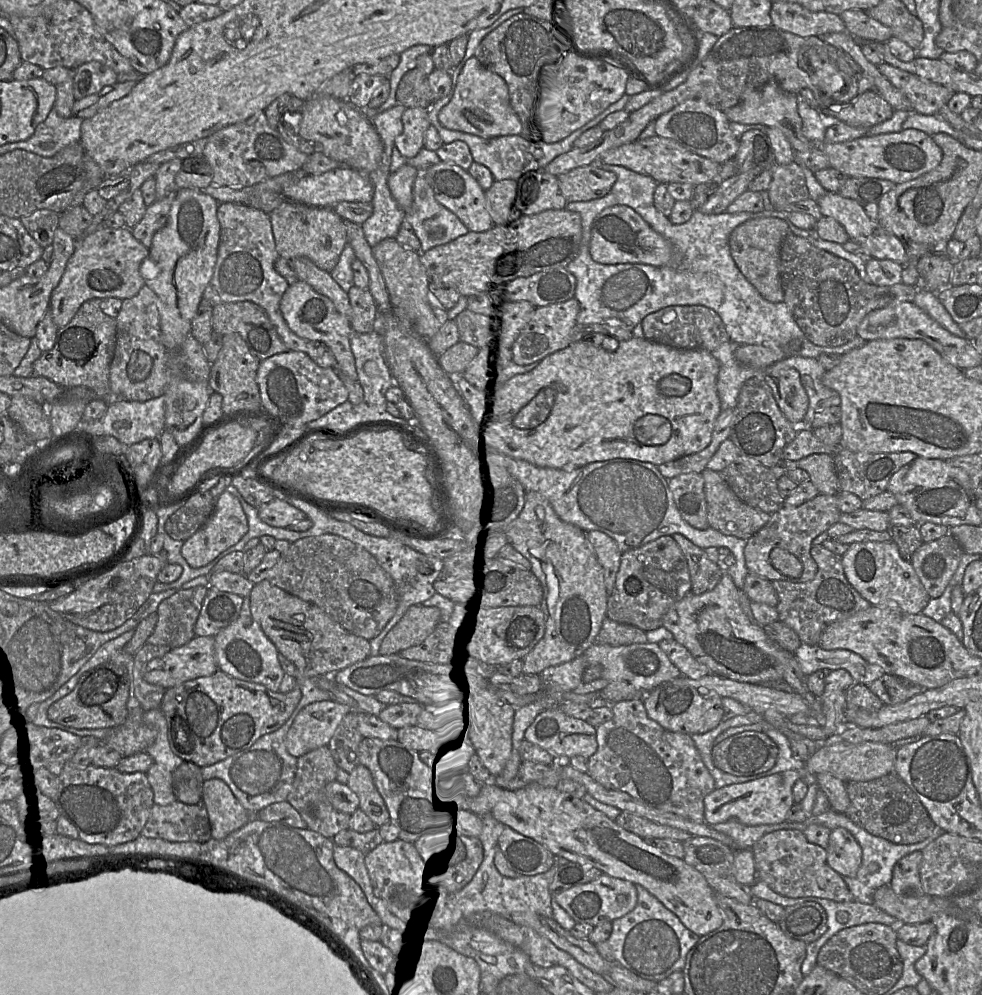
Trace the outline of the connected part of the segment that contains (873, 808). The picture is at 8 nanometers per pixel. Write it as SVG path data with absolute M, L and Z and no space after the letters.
M894 772L870 781L844 782L850 805L844 814L868 833L895 844L922 842L936 828L919 798Z

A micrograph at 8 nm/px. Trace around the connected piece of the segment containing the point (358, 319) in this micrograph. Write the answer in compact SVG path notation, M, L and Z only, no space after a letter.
M354 285L347 291L347 295L352 309L350 326L353 333L372 332L377 316L377 306L370 291Z

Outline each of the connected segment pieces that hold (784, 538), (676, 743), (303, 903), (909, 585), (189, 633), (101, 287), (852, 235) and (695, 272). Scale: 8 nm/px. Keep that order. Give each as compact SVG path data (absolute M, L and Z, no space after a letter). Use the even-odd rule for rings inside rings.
M818 494L813 499L799 506L784 505L778 511L771 514L765 526L747 539L744 556L749 573L766 578L771 582L776 580L792 582L812 580L817 573L817 564L811 556L813 540L821 533L827 531L832 525L839 522L840 515L838 495ZM774 548L785 549L799 559L803 566L803 572L800 577L791 578L774 568L770 561L770 553Z
M642 697L616 702L611 710L612 718L596 727L597 750L588 758L586 773L606 789L625 792L645 806L697 823L705 822L704 798L716 789L715 780L703 763L691 736L666 730L650 719Z
M252 816L240 829L223 839L204 843L169 842L162 839L138 838L107 846L108 853L200 859L226 868L283 895L320 920L337 934L371 973L372 966L361 948L360 930L370 924L382 924L359 884L341 870L334 860L335 843L309 828L294 828L280 822L266 822Z
M893 540L852 543L842 556L842 564L848 582L871 605L897 606L906 613L920 614L931 599L911 561L902 558Z
M208 586L179 589L158 606L158 622L146 643L171 648L188 643L195 635L195 624L208 592Z
M102 226L76 240L79 241L75 250L50 297L53 322L58 328L67 325L85 301L111 297L128 299L135 296L146 284L140 268L149 255L149 249L135 239L127 227L114 229Z
M827 192L818 201L822 216L831 217L839 222L846 230L850 240L865 247L872 258L891 260L901 265L909 262L908 254L903 242L893 233L881 226L878 220L872 220L865 212L864 206L857 201L845 198L839 193Z
M601 161L592 164L615 173L617 180L611 192L618 199L618 204L631 207L653 230L667 239L673 248L681 253L681 263L677 267L656 267L641 263L600 264L592 259L590 244L581 241L577 257L567 266L567 270L575 276L577 282L575 298L580 303L577 324L609 324L633 331L647 315L660 309L669 306L703 305L720 316L730 341L738 345L779 347L786 358L797 355L809 358L817 358L822 354L844 355L867 342L858 335L849 343L839 347L822 347L810 342L795 322L788 305L784 302L773 303L764 299L741 273L731 256L729 237L737 226L748 220L773 217L784 220L793 234L805 238L815 247L851 262L860 278L870 283L865 258L847 252L839 243L823 240L816 229L796 227L789 221L789 213L779 210L733 214L727 211L720 214L704 214L695 210L688 221L673 224L654 206L654 191L658 182L651 176ZM791 340L801 341L802 347L799 351L790 350Z

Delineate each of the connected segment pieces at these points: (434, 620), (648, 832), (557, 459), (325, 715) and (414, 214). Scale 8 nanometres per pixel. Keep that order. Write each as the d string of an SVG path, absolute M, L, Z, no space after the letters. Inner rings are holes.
M421 604L410 606L382 640L379 653L396 654L421 644L440 622L440 616L441 612L435 606Z
M621 812L615 822L623 829L638 835L643 840L646 838L669 838L683 843L693 837L689 832L658 824L631 812Z
M632 337L621 341L614 351L608 351L598 345L596 340L583 339L571 343L568 347L554 352L542 359L533 370L518 375L509 381L495 396L492 404L476 422L475 433L490 449L508 456L525 460L538 467L556 468L570 471L592 462L615 458L627 458L649 462L658 467L661 464L698 453L711 442L714 424L722 411L717 393L719 362L711 352L704 349L681 350L659 344L644 337Z
M333 699L305 706L289 728L285 745L298 758L314 749L328 746L336 728L352 709Z
M420 174L417 175L415 202L405 214L408 215L407 222L420 241L420 252L426 252L468 233L469 230L453 212L436 201L428 182ZM438 226L443 228L443 236L438 239L430 238L430 230Z

